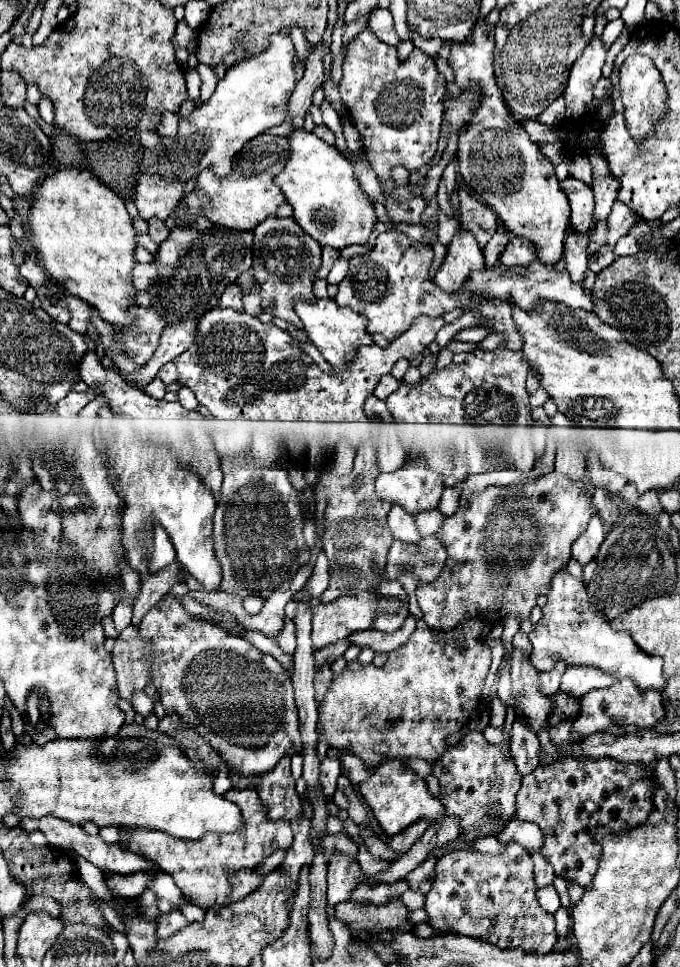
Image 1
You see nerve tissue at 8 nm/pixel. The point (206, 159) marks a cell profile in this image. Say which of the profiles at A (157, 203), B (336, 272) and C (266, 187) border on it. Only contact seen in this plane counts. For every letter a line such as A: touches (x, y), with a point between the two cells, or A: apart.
A: touches (163, 177)
B: apart
C: touches (231, 159)

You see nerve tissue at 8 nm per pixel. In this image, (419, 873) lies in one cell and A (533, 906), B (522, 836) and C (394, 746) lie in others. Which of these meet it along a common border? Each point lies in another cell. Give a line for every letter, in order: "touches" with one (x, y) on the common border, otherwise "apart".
A: touches (435, 875)
B: apart
C: apart

